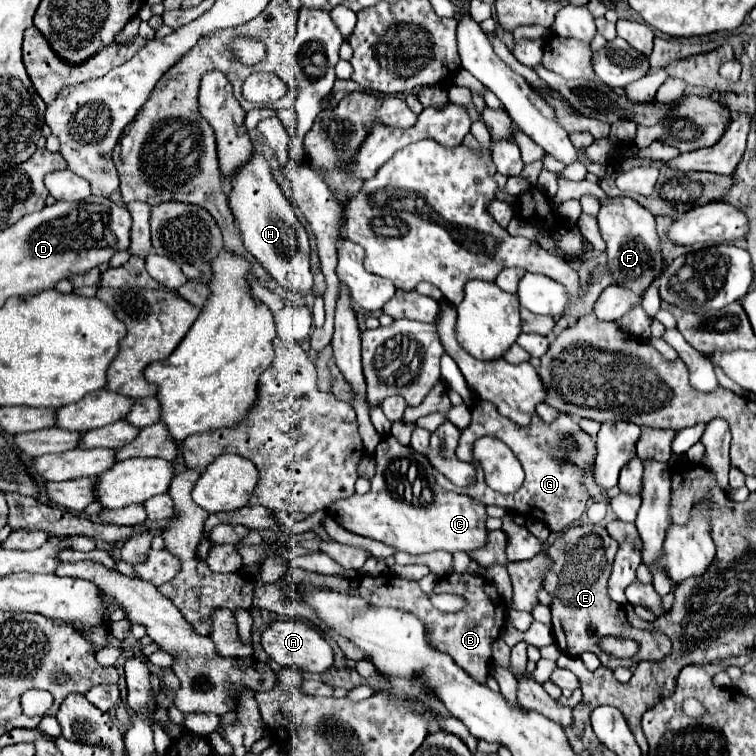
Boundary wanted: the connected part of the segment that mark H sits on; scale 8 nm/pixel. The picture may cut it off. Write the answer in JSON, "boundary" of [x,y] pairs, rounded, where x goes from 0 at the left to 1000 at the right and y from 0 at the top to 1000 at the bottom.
{"boundary":[[[337,198],[335,209],[329,209],[329,214],[313,225],[313,230],[303,233],[303,246],[303,272],[319,304],[324,328],[374,381],[393,389],[409,389],[414,378],[414,362],[409,357],[409,310],[396,294],[388,270],[377,259],[374,249],[361,235],[351,204],[345,198]]]}

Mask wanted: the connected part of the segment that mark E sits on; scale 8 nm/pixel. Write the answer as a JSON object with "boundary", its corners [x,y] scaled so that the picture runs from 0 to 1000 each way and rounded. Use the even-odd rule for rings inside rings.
{"boundary":[[[776,693],[776,696],[755,696],[753,701],[747,701],[726,725],[724,725],[726,735],[731,738],[731,751],[721,759],[718,767],[718,778],[729,786],[731,799],[729,799],[729,812],[731,812],[731,841],[734,841],[734,852],[742,857],[742,862],[753,865],[753,868],[769,868],[771,862],[784,862],[792,873],[795,881],[813,886],[819,881],[829,881],[835,884],[837,878],[848,876],[848,873],[874,873],[882,862],[885,862],[885,847],[882,841],[877,841],[872,833],[840,833],[827,815],[827,807],[821,804],[821,799],[811,796],[803,786],[803,767],[808,759],[808,749],[811,749],[811,738],[816,730],[816,717],[803,706],[803,701],[798,696],[790,693]],[[798,841],[821,841],[821,844],[835,844],[843,847],[848,860],[843,868],[832,870],[832,873],[821,873],[821,870],[808,870],[800,862],[795,862],[792,857],[792,847]]]}

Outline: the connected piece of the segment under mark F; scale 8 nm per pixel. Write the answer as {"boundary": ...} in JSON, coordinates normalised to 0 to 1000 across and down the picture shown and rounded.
{"boundary":[[[813,259],[806,262],[806,267],[795,267],[790,291],[792,291],[792,307],[803,325],[800,331],[803,354],[811,368],[811,376],[827,378],[840,389],[851,389],[880,352],[872,333],[872,310],[866,299],[866,286],[858,278],[853,278],[845,267],[827,259]]]}

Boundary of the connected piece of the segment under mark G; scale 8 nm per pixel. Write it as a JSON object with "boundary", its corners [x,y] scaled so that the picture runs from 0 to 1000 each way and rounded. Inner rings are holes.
{"boundary":[[[628,532],[623,540],[623,561],[610,571],[607,590],[604,590],[604,606],[623,606],[626,585],[636,577],[657,577],[660,582],[671,585],[671,590],[681,598],[684,606],[689,606],[689,616],[694,622],[694,640],[681,653],[657,653],[647,648],[636,635],[634,640],[620,640],[612,646],[599,643],[586,627],[578,630],[578,638],[599,651],[618,653],[628,661],[636,661],[642,667],[657,667],[671,672],[673,677],[721,677],[721,680],[692,680],[700,688],[718,688],[729,704],[739,704],[747,696],[755,696],[769,680],[774,677],[774,667],[779,661],[776,648],[769,643],[769,630],[776,619],[776,614],[787,606],[787,585],[784,579],[769,569],[763,556],[758,550],[742,550],[729,561],[721,561],[713,550],[705,550],[700,563],[684,563],[673,553],[665,553],[657,540],[649,532]]]}

